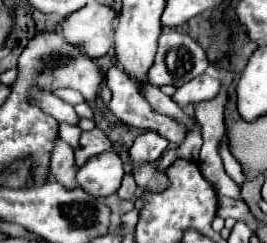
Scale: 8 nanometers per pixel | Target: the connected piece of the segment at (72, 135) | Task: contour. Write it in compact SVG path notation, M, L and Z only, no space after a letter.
M60 123L60 131L58 131L58 135L60 135L60 139L64 139L68 145L72 145L72 147L76 147L78 145L78 137L80 137L80 127L70 127L68 123Z

